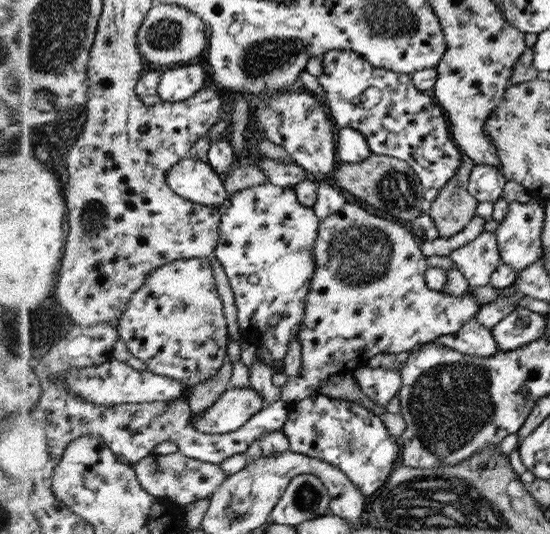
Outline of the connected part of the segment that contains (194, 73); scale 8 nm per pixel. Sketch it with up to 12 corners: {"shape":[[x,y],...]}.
{"shape":[[200,61],[162,75],[159,95],[182,102],[204,90]]}

